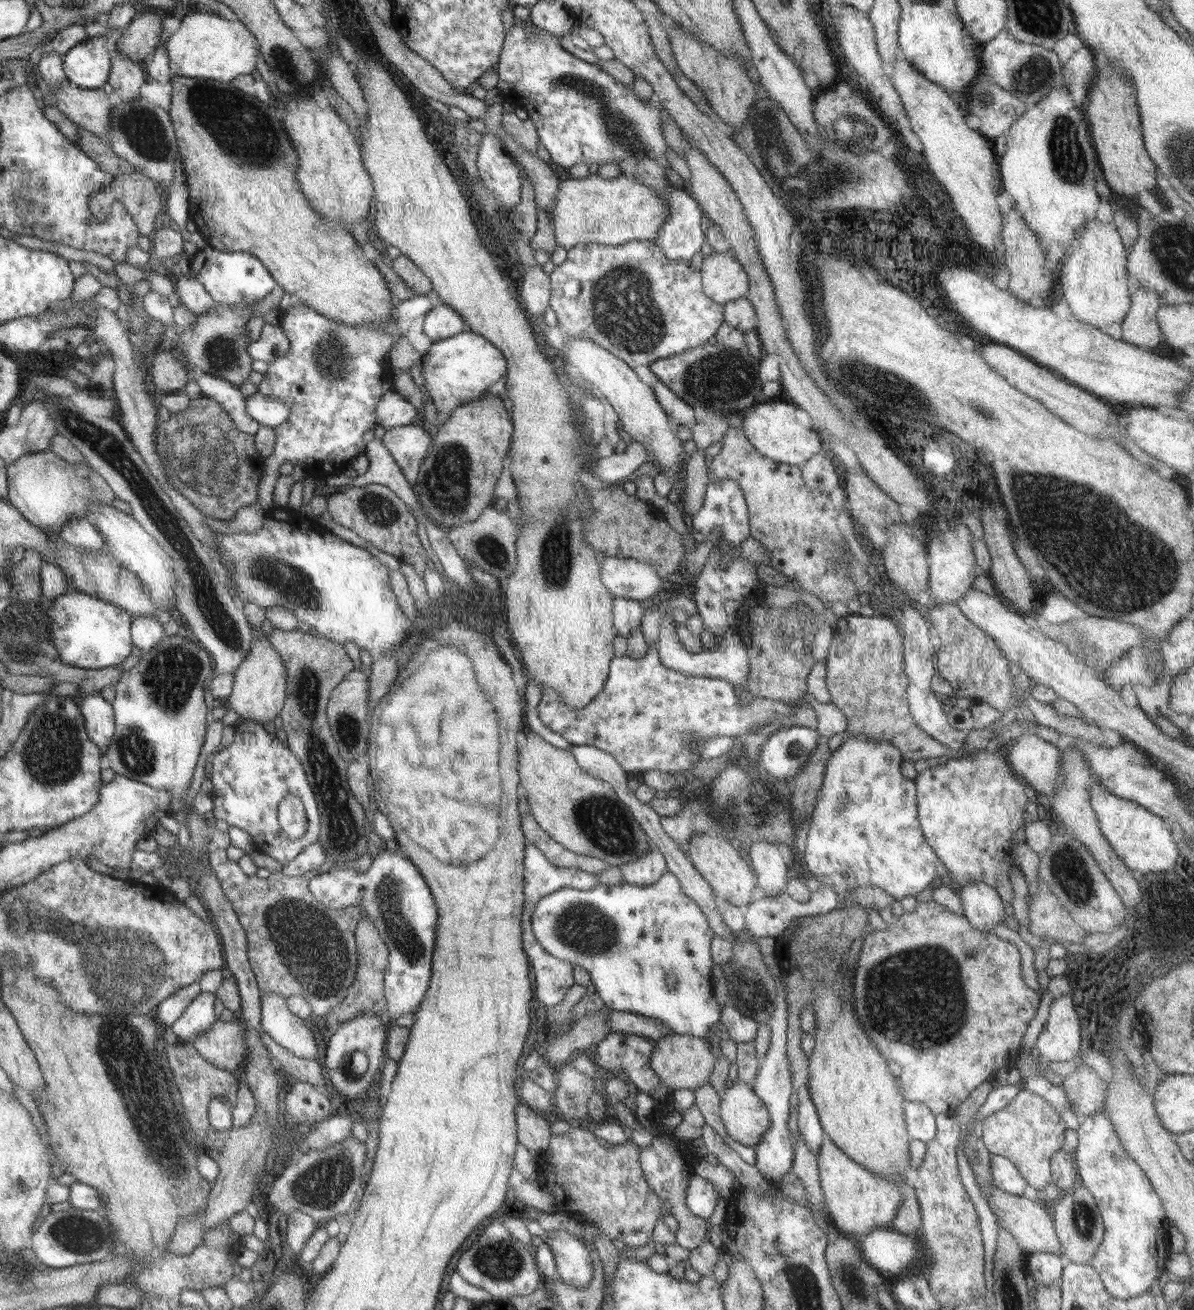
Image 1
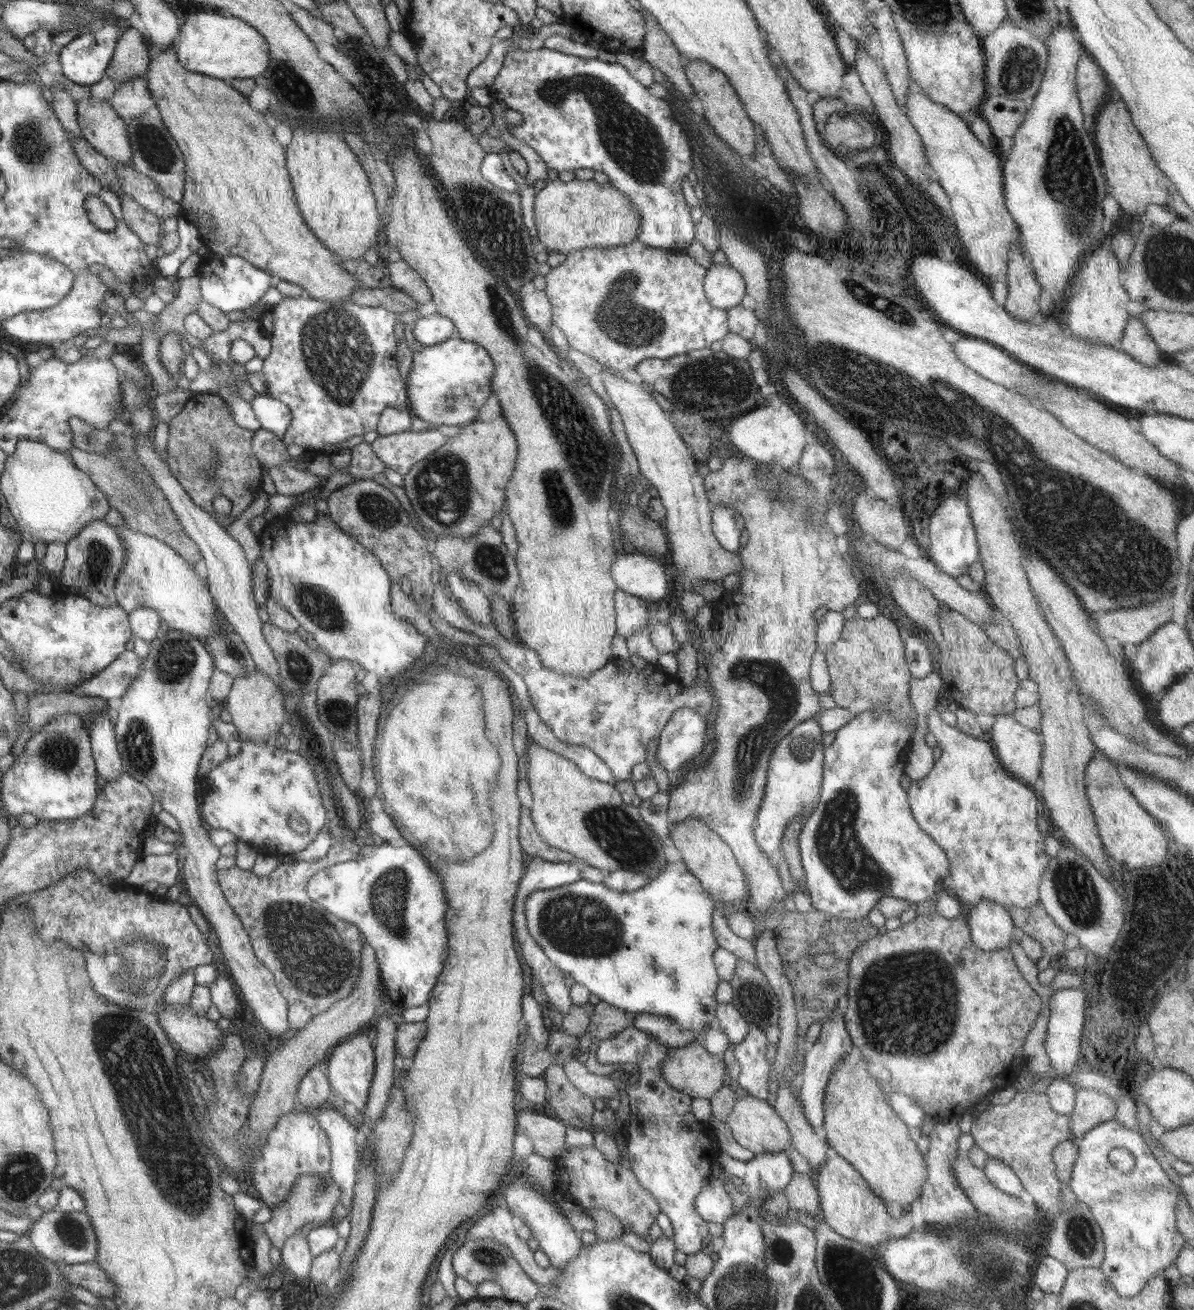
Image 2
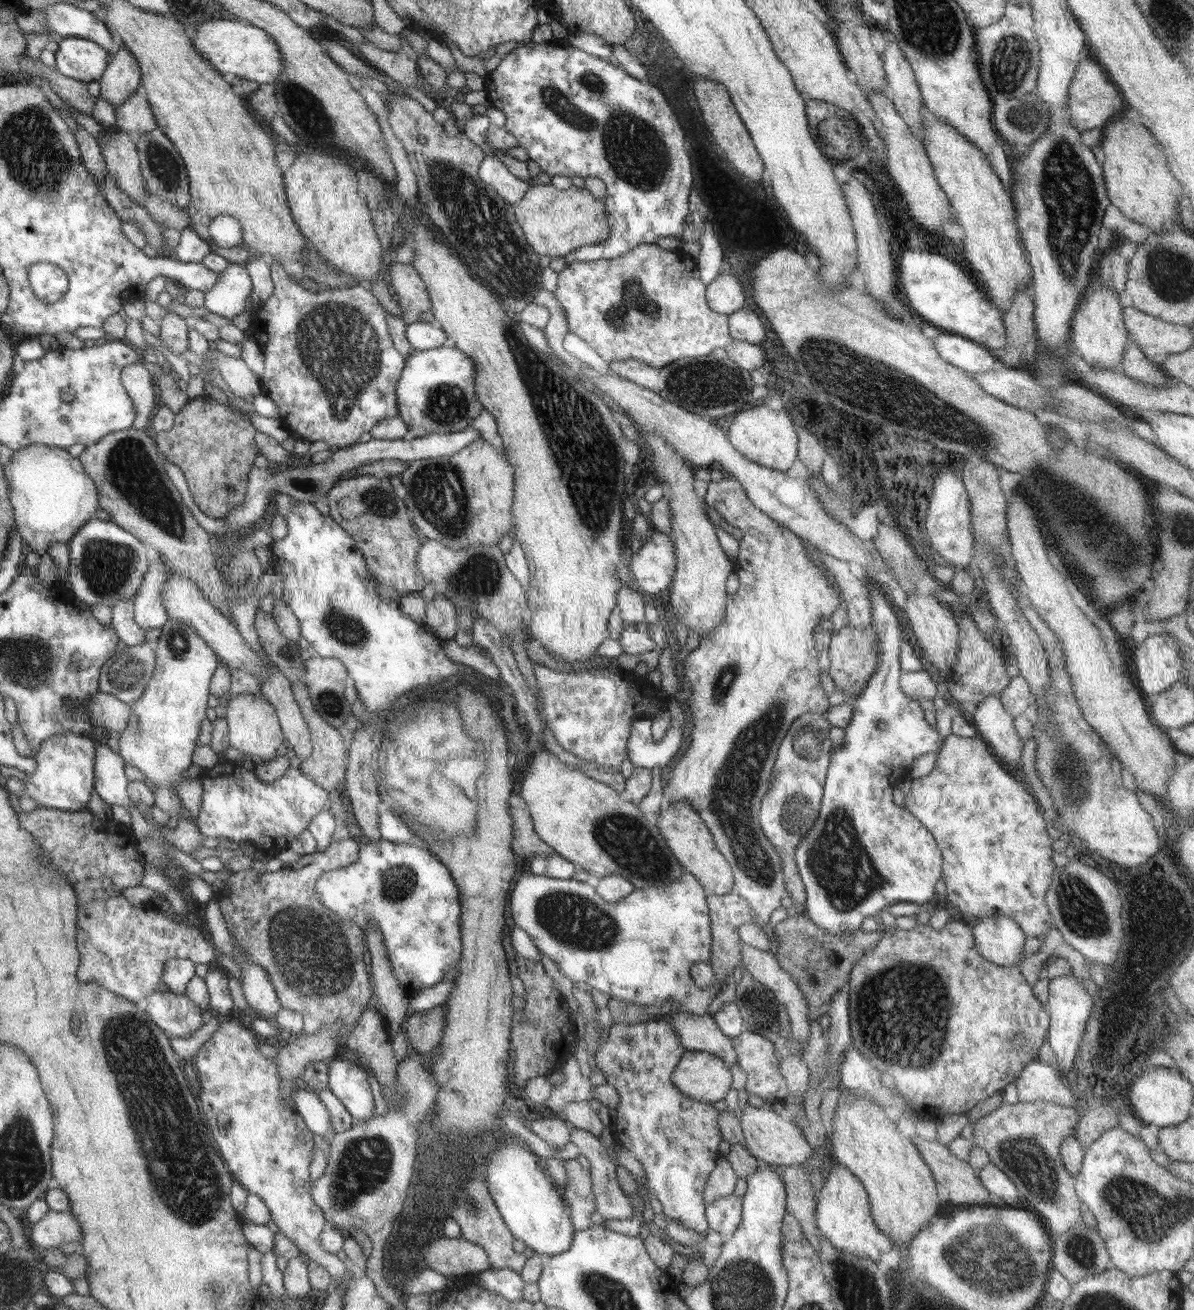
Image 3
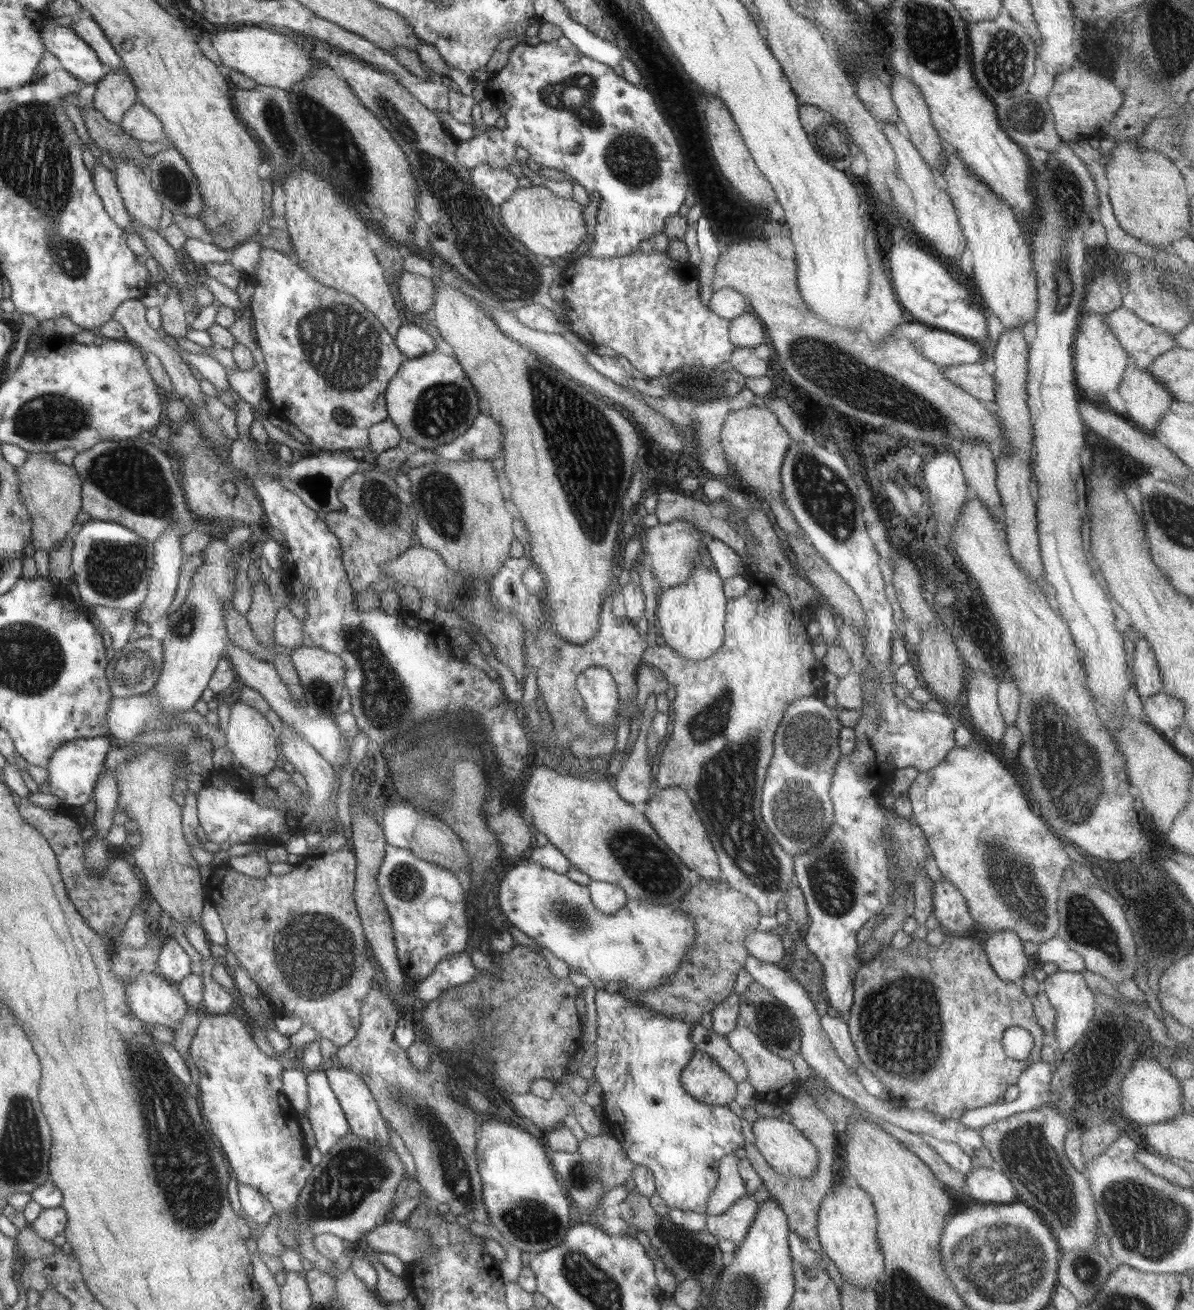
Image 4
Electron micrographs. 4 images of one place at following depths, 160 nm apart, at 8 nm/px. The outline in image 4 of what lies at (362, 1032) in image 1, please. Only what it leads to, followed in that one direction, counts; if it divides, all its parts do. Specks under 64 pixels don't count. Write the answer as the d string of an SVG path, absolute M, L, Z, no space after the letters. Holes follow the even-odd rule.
M329 1064L323 1068L327 1074L330 1086L333 1088L345 1117L350 1125L350 1133L358 1138L366 1140L368 1143L377 1142L380 1145L386 1145L390 1142L389 1126L382 1112L378 1112L378 1103L372 1098L370 1087L362 1075L354 1072L348 1072L344 1068L332 1068Z

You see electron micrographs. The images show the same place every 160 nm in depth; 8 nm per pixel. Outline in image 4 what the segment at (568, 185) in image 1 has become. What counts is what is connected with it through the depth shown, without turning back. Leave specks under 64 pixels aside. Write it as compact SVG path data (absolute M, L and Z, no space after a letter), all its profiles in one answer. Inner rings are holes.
M520 188L499 205L501 221L518 242L539 258L560 258L572 252L586 236L583 207L572 199L564 200L548 188Z

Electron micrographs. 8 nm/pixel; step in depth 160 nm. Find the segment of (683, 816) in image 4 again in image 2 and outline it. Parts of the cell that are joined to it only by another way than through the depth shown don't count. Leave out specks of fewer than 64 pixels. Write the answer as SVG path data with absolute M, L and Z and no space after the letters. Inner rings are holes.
M685 818L673 824L669 837L682 853L687 870L700 880L701 886L718 900L719 905L742 908L750 898L746 874L742 873L730 847L705 822Z

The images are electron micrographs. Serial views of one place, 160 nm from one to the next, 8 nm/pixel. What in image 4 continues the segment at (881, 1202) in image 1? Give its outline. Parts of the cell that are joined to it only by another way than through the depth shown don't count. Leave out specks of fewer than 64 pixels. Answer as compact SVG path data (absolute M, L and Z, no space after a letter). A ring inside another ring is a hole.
M849 1180L834 1184L818 1209L817 1231L822 1252L840 1271L845 1282L858 1288L873 1288L885 1273L885 1258L877 1240L876 1211L869 1194Z

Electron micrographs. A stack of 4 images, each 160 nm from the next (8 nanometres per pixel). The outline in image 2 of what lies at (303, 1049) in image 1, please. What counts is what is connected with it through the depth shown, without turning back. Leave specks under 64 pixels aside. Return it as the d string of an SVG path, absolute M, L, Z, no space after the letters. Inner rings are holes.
M169 629L160 630L160 634L151 642L151 652L143 659L141 673L128 687L122 697L122 703L118 710L118 721L115 725L115 735L118 738L119 753L123 755L125 771L135 775L140 782L145 783L155 795L155 800L160 802L162 808L177 819L180 826L180 846L183 846L188 855L184 858L182 866L182 878L188 894L192 898L209 926L216 943L225 956L227 966L232 974L232 980L240 989L244 1001L252 1009L255 1022L262 1029L266 1037L280 1036L285 1040L291 1033L289 1031L287 1014L290 1012L290 1004L286 996L282 995L276 983L275 975L264 966L256 956L251 938L247 934L242 920L235 914L234 908L227 902L223 894L222 886L218 886L219 878L216 878L216 860L220 858L220 850L210 841L208 832L204 830L205 822L198 816L198 802L196 802L196 778L198 778L198 762L206 750L206 740L210 738L210 706L206 700L206 692L209 689L210 679L213 677L215 658L202 644L191 634Z

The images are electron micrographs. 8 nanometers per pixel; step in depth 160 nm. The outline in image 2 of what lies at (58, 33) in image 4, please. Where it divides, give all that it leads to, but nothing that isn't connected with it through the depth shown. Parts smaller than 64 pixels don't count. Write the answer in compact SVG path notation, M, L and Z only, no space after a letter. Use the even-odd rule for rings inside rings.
M110 17L99 23L98 28L82 32L75 40L62 48L59 61L62 73L68 80L90 86L105 76L106 68L111 65L110 56L114 52L118 28L110 24Z

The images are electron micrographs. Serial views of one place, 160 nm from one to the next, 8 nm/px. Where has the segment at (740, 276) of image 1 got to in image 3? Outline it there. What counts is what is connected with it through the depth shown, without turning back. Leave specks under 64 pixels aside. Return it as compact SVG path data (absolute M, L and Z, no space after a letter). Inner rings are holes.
M722 275L709 285L705 292L708 306L718 314L731 315L746 304L742 284L733 275Z

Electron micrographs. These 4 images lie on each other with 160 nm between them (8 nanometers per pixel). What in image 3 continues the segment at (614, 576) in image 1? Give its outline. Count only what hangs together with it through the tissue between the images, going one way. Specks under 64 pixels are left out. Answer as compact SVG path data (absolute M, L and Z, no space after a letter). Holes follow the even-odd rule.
M651 529L640 550L630 559L631 585L643 594L658 594L671 586L676 567L674 540Z

